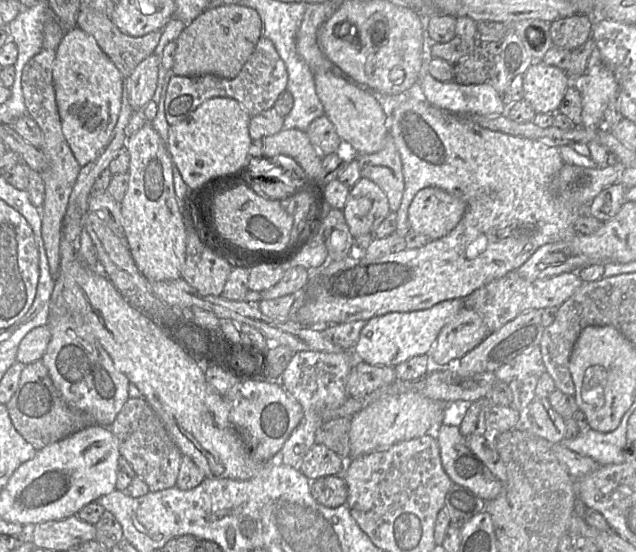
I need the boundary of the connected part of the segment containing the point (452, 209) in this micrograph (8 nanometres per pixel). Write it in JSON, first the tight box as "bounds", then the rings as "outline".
{"bounds":[408,187,466,240],"outline":[[[437,187],[420,190],[408,209],[410,230],[436,240],[451,232],[462,219],[466,203]]]}

